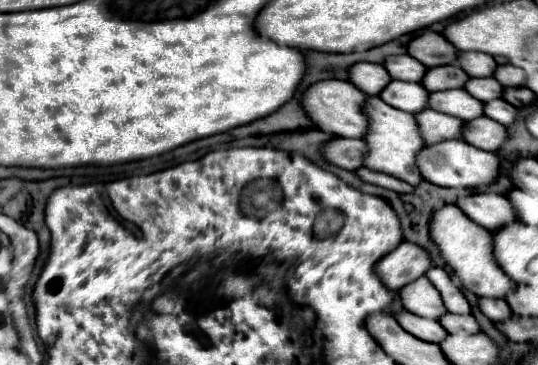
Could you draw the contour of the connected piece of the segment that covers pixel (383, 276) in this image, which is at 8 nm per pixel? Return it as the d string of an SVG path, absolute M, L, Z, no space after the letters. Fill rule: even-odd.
M402 241L392 253L376 263L376 275L388 289L400 291L408 283L422 277L430 267L430 255L422 247Z

